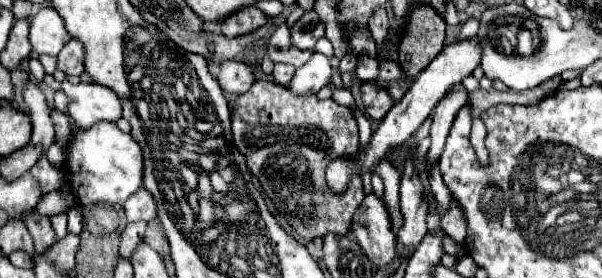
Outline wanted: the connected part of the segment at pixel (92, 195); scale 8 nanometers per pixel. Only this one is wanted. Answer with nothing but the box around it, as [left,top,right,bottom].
[66,122,142,206]

